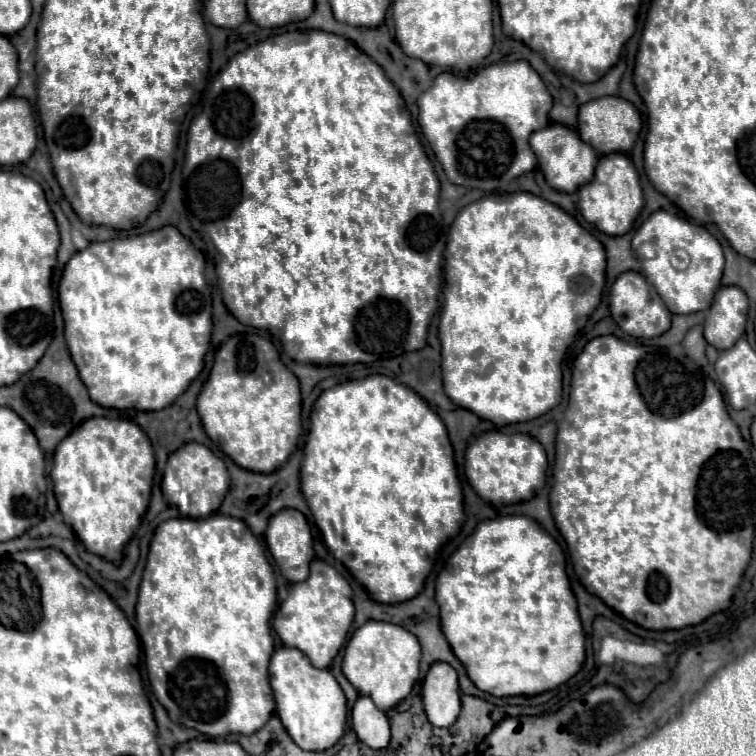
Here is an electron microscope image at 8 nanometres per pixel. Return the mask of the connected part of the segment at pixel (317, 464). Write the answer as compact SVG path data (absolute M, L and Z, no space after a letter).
M367 376L361 380L351 380L345 384L337 384L317 398L313 412L311 412L311 430L309 430L309 440L305 444L305 460L301 466L301 492L313 512L315 524L323 532L323 540L331 554L341 560L347 570L353 574L353 578L367 590L369 598L381 604L399 604L409 598L415 598L423 590L423 582L429 576L435 564L435 556L455 534L461 532L465 524L465 512L463 512L463 492L457 480L457 470L455 470L455 460L453 460L453 448L447 436L447 428L443 420L439 418L437 412L415 392L409 390L409 386L401 386L393 378L387 376Z

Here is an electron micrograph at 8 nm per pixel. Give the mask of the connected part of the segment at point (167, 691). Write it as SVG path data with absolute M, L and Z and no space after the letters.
M213 514L203 520L191 520L191 518L171 518L165 520L163 524L157 526L155 536L151 540L149 556L147 556L147 566L143 572L141 588L139 588L139 602L137 602L137 634L141 638L143 650L145 652L145 662L151 686L155 690L157 700L165 706L169 712L169 718L175 724L181 724L185 728L193 728L201 734L207 734L211 738L221 738L227 734L255 734L265 722L269 722L273 710L275 710L275 700L273 700L273 690L269 686L269 658L273 654L273 636L269 628L271 612L277 604L277 588L275 588L275 576L273 568L265 556L263 546L259 540L245 528L241 520L227 518L221 514Z

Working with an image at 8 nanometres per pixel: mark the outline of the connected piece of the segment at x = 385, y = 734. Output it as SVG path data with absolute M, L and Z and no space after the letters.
M361 696L355 702L351 720L353 720L353 728L363 744L367 744L369 748L375 748L375 750L389 746L389 738L391 738L389 720L387 720L385 712L381 712L369 696Z

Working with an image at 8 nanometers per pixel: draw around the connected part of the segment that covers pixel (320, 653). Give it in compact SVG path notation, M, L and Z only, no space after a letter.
M313 560L309 578L305 582L293 584L289 596L279 606L273 618L273 628L285 646L299 648L305 656L309 656L313 666L329 668L333 658L345 644L345 638L353 622L355 610L351 594L353 592L349 582L333 566L329 566L323 560Z

